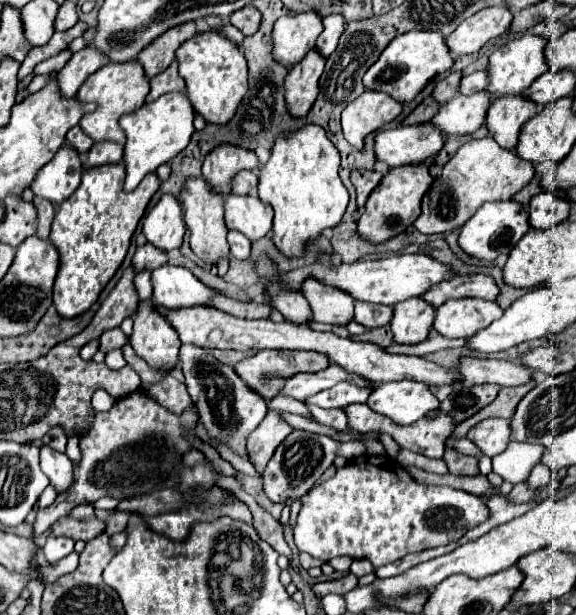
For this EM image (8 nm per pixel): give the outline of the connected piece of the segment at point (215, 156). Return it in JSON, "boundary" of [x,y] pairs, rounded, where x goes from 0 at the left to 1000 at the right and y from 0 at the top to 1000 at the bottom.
{"boundary":[[[389,234],[389,237],[372,241],[361,250],[351,270],[351,289],[375,315],[396,319],[403,289],[417,276],[438,276],[444,267],[448,267],[448,254],[441,247]]]}

